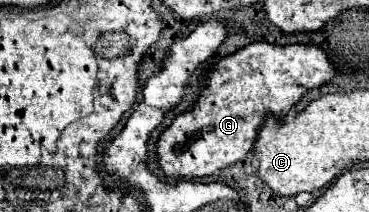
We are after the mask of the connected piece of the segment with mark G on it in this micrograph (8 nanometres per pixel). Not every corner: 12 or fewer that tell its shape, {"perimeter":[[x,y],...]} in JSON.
{"perimeter":[[251,43],[159,137],[169,177],[243,159],[337,67],[319,45]]}

